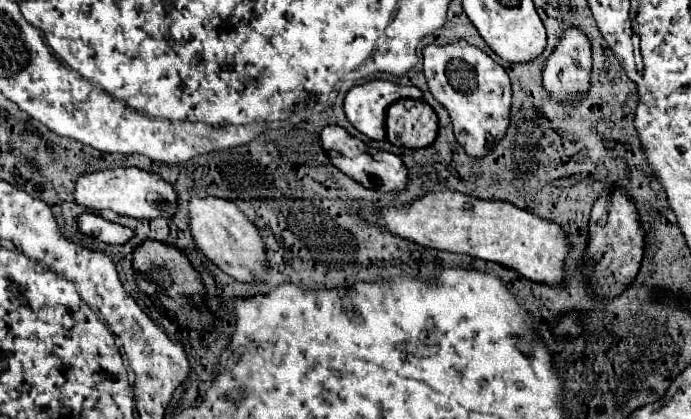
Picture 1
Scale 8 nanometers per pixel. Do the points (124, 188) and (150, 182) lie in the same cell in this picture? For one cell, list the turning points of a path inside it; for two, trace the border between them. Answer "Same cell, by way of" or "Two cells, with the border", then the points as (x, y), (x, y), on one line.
Same cell, by way of (137, 187)

